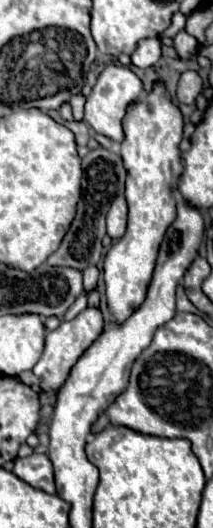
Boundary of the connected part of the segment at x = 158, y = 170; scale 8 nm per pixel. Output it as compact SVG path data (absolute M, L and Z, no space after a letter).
M155 85L145 99L129 107L125 115L125 141L121 143L121 159L127 171L125 197L129 205L129 221L125 235L111 245L103 261L105 299L113 323L123 323L137 311L147 297L147 287L157 261L157 251L167 227L175 219L177 181L183 171L179 157L179 141L183 139L181 111L169 101L163 85Z

